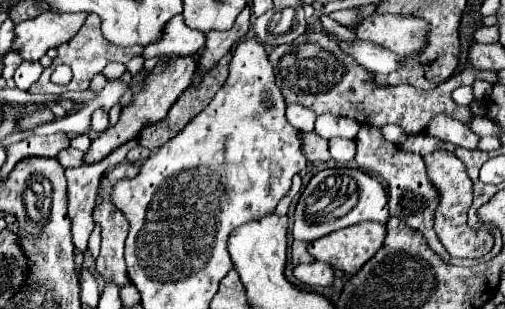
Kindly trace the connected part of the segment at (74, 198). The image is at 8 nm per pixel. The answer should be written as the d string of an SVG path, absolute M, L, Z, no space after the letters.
M138 139L128 141L126 145L118 147L114 153L110 153L106 159L94 165L82 165L76 169L66 169L66 179L68 179L68 217L72 221L72 235L74 235L74 245L80 251L86 251L88 247L88 237L94 229L94 199L98 191L100 177L106 169L118 165L118 161L124 161L126 154L132 148L140 145Z

